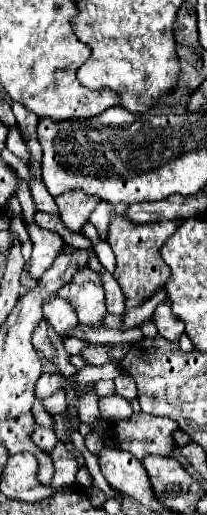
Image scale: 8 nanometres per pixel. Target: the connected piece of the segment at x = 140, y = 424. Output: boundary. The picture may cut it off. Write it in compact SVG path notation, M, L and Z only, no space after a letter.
M132 414L130 420L116 422L114 440L120 444L122 450L132 452L138 460L158 454L168 456L174 450L172 432L178 424L170 418L158 418L150 414Z

